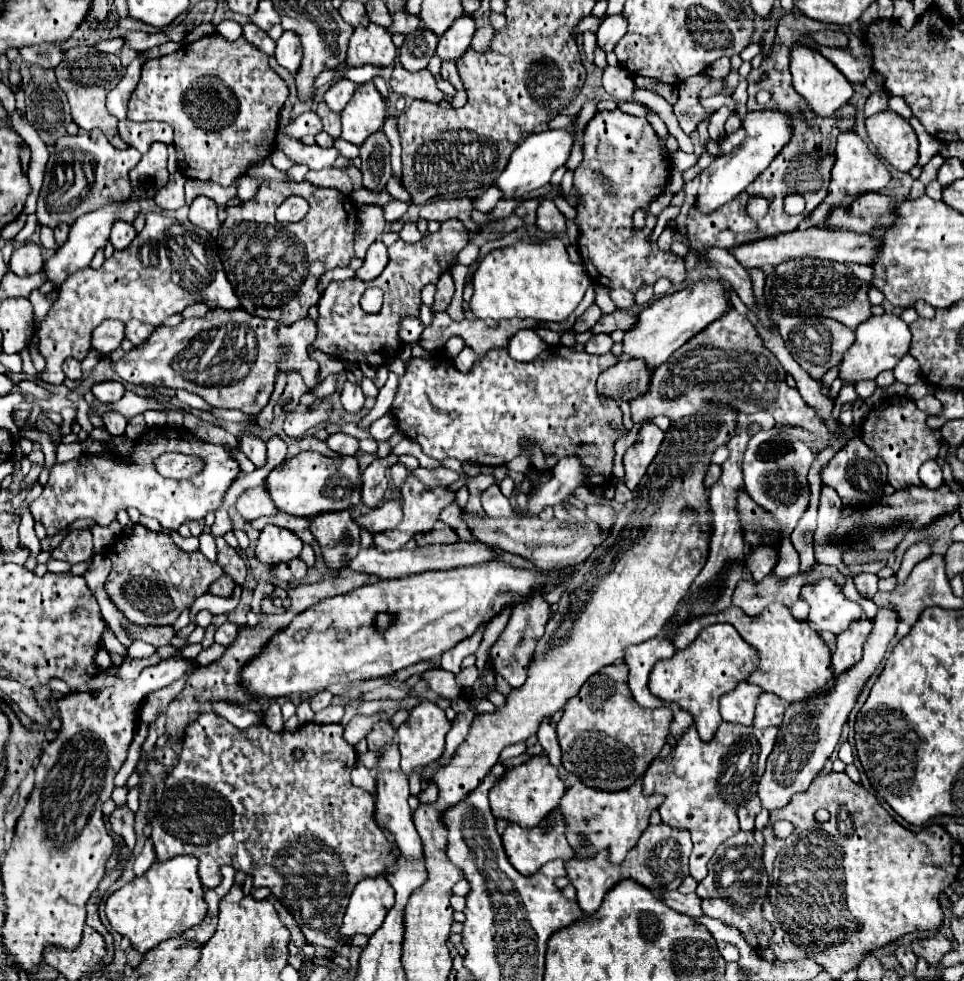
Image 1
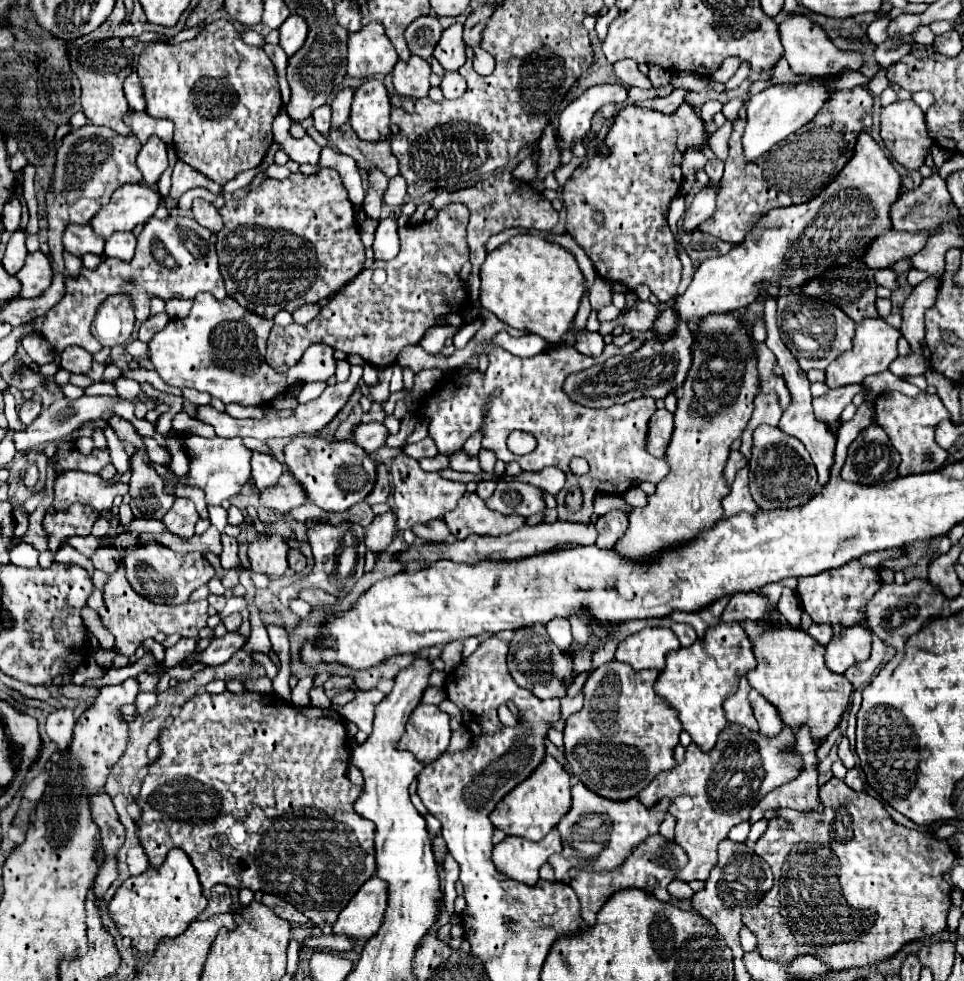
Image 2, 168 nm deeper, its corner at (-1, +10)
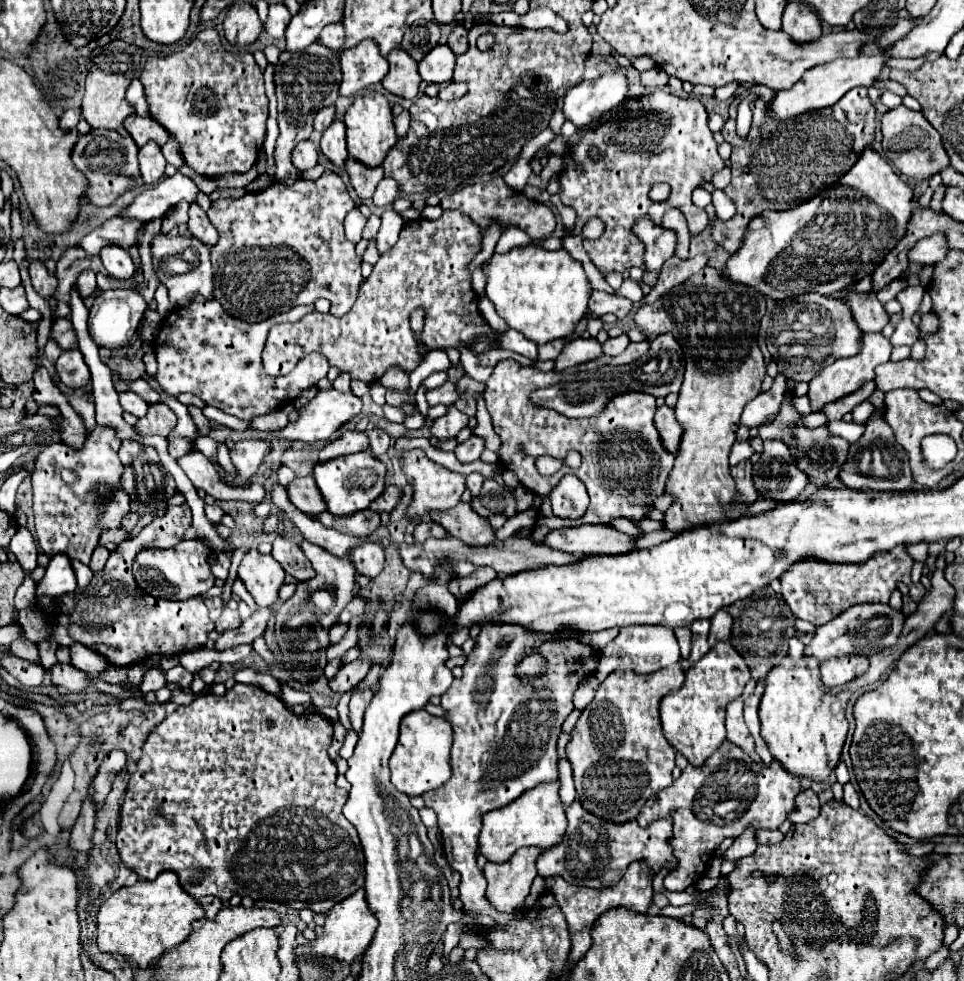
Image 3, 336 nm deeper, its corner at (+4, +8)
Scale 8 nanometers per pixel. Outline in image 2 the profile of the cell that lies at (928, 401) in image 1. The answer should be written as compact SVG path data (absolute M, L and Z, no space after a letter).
M885 370L881 374L875 374L871 378L865 378L863 386L865 386L865 390L873 390L875 394L885 394L885 392L891 392L891 390L899 390L899 392L903 392L907 396L917 396L919 394L917 386L905 382L903 378L897 378L889 370Z

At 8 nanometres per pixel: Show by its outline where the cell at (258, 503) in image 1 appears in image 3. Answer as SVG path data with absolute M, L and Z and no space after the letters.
M312 476L294 478L288 486L288 498L296 508L300 508L310 516L316 516L326 510L326 506L322 504L322 494L318 492Z

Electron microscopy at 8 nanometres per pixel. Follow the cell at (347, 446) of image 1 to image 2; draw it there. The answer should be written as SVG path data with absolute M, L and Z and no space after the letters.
M369 422L359 424L355 428L355 444L359 444L367 452L377 452L385 446L385 440L389 436L389 430L381 422Z

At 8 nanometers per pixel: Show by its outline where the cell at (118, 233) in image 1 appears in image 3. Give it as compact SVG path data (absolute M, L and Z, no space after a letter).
M106 246L106 248L102 248L100 258L104 262L104 268L114 278L132 278L134 272L136 272L134 262L132 262L128 250L124 250L120 246Z

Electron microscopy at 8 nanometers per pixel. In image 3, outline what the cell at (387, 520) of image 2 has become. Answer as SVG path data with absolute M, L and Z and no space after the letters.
M366 540L364 544L360 544L352 550L350 556L356 564L358 574L364 574L368 578L376 578L384 568L384 546L374 540Z

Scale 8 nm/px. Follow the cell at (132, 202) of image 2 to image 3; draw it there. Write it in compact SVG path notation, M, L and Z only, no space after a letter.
M176 172L172 178L164 178L162 182L158 182L154 188L142 192L140 196L134 198L134 202L130 202L122 212L120 218L124 220L152 220L152 218L160 218L164 216L168 210L172 210L180 200L188 200L194 202L198 194L196 184Z

